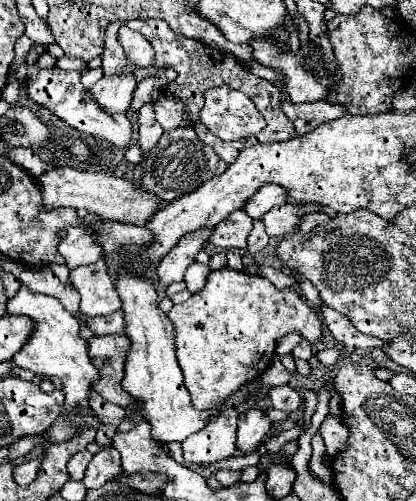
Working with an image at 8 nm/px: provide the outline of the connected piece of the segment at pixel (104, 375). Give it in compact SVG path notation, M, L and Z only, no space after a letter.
M96 335L88 341L88 357L98 369L100 379L92 383L92 389L106 401L120 407L132 405L132 397L120 387L124 373L124 359L128 353L126 335Z

